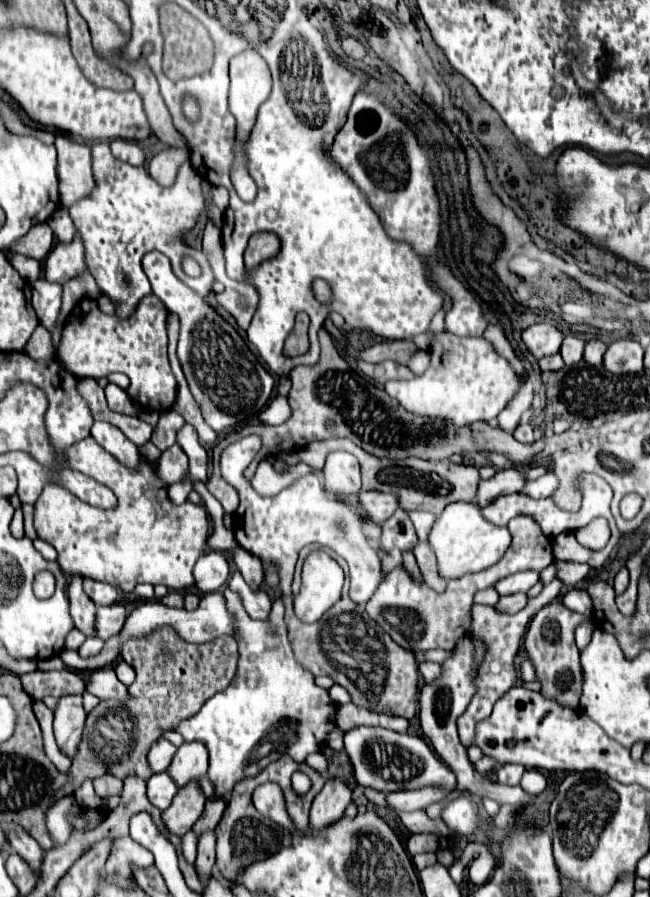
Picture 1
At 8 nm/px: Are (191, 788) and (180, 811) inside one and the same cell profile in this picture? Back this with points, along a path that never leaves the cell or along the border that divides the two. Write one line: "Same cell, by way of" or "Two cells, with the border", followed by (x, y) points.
Same cell, by way of (190, 801)

